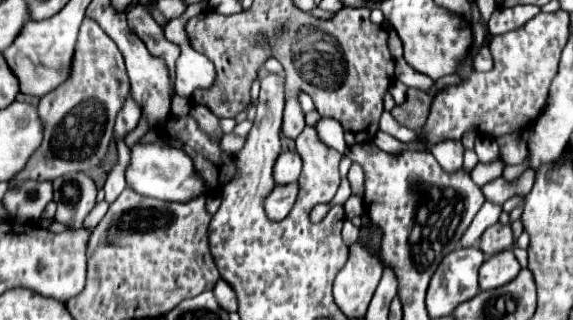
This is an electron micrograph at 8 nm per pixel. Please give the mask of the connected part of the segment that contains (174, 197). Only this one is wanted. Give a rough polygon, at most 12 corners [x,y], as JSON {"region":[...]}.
{"region":[[166,143],[130,149],[126,183],[144,197],[204,195],[192,159]]}

